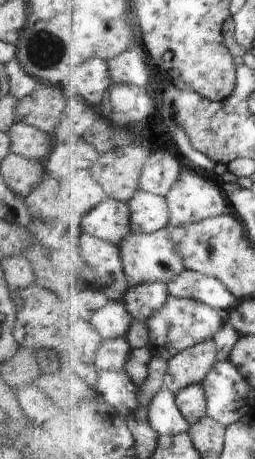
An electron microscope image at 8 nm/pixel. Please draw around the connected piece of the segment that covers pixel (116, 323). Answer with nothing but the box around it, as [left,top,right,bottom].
[92,300,135,340]

